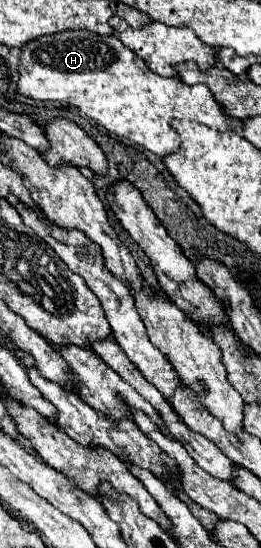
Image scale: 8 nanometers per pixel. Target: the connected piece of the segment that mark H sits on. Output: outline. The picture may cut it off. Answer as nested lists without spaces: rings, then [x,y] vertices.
[[[60,32],[56,36],[42,36],[40,40],[32,40],[32,44],[26,44],[22,50],[18,92],[34,100],[58,100],[76,106],[86,116],[104,126],[108,132],[134,140],[156,156],[168,156],[180,150],[182,136],[172,128],[172,121],[200,123],[215,132],[241,132],[244,126],[242,120],[226,114],[226,110],[220,102],[216,102],[208,86],[188,86],[180,78],[162,78],[148,68],[146,60],[142,60],[136,52],[116,40],[116,36],[100,36],[94,32]]]

